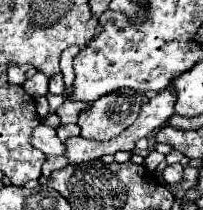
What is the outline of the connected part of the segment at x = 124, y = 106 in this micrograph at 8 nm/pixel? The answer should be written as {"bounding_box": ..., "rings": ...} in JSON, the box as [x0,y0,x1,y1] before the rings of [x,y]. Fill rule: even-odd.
{"bounding_box":[79,90,143,140],"rings":[[[119,90],[105,94],[91,102],[83,114],[79,114],[79,128],[83,138],[109,140],[131,126],[143,106],[143,96],[133,90]]]}

